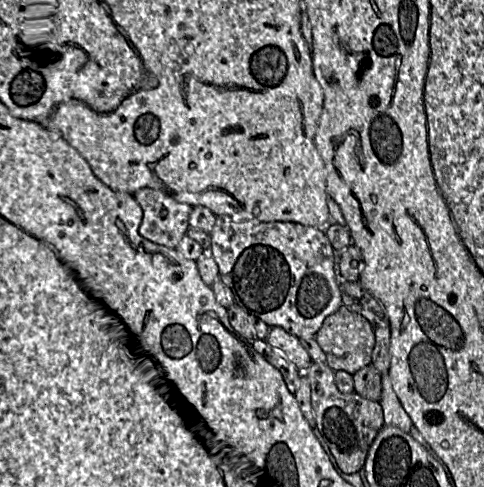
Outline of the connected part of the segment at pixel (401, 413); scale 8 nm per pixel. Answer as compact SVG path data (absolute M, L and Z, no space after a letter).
M383 372L381 375L382 393L379 403L383 409L384 425L396 426L409 433L413 422L393 389L389 372Z

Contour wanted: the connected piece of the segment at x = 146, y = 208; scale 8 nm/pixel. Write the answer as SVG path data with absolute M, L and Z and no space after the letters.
M148 187L137 190L133 196L143 211L139 234L156 244L175 248L186 234L193 207Z

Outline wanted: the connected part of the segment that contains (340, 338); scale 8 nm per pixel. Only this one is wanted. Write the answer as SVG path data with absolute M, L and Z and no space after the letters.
M345 305L325 318L314 338L326 355L326 364L334 371L344 370L353 375L371 363L375 345L373 329L365 317L351 311Z

